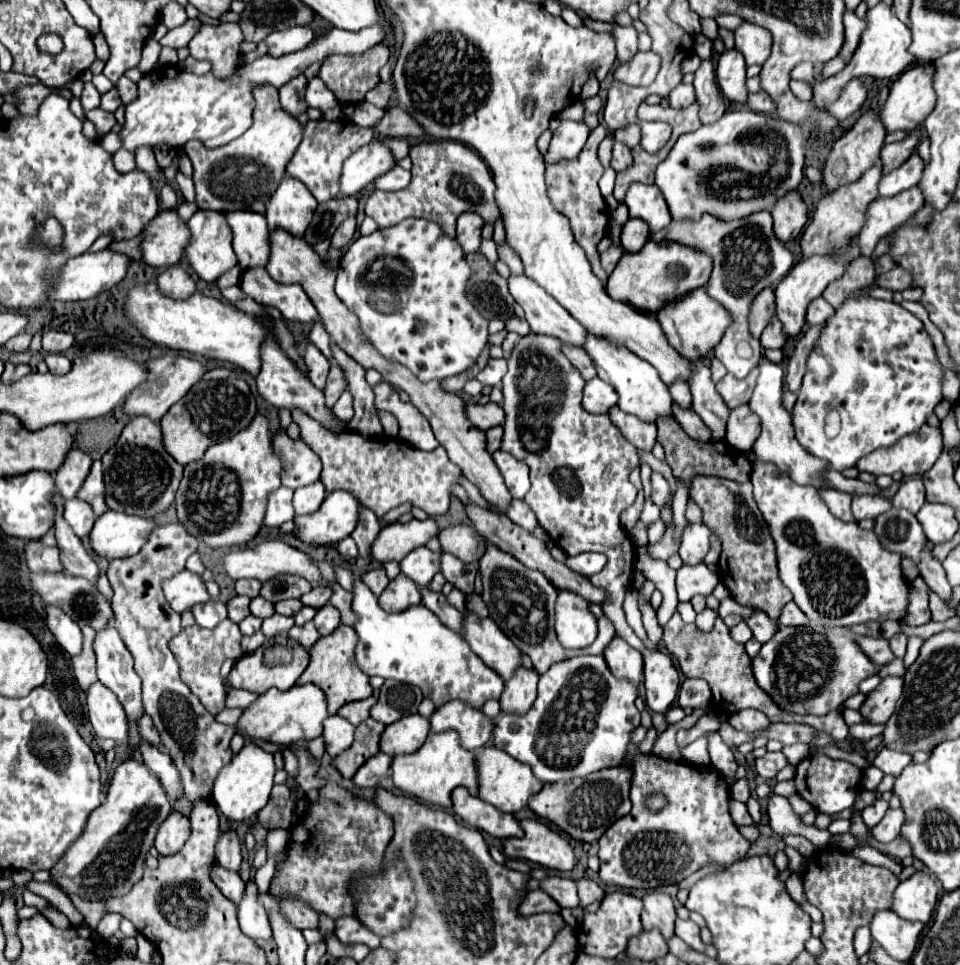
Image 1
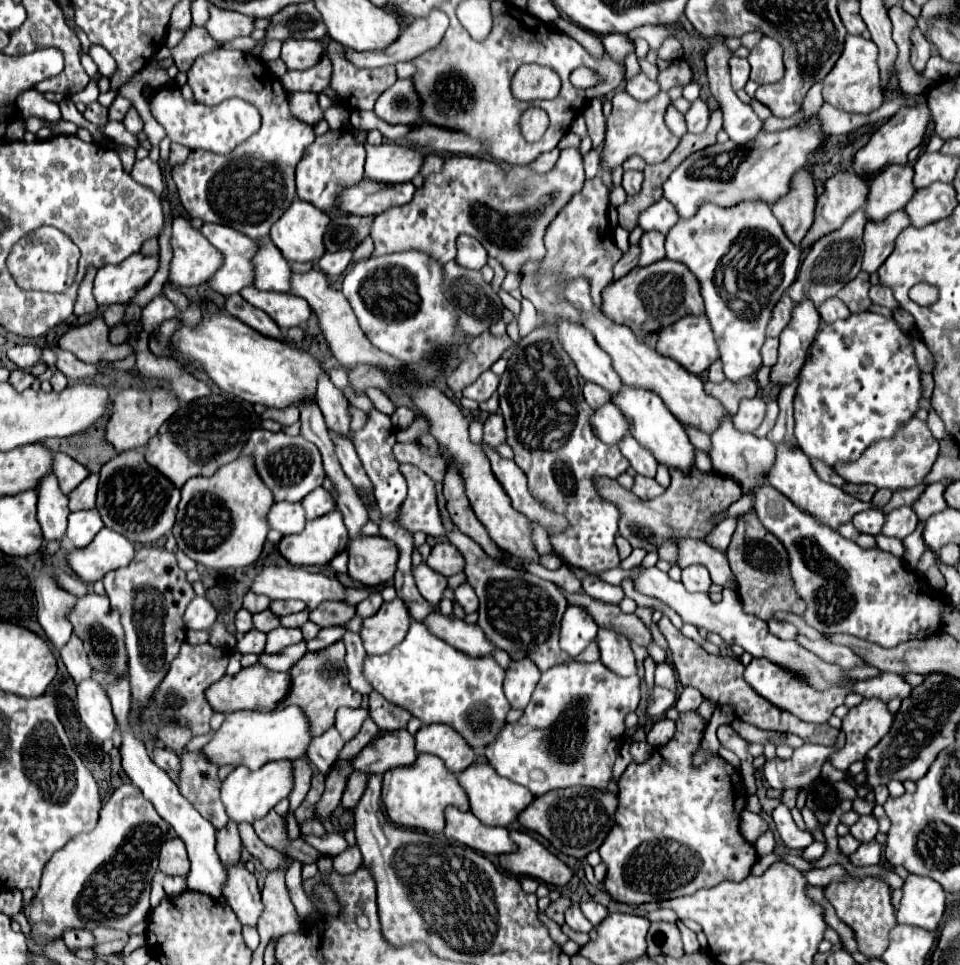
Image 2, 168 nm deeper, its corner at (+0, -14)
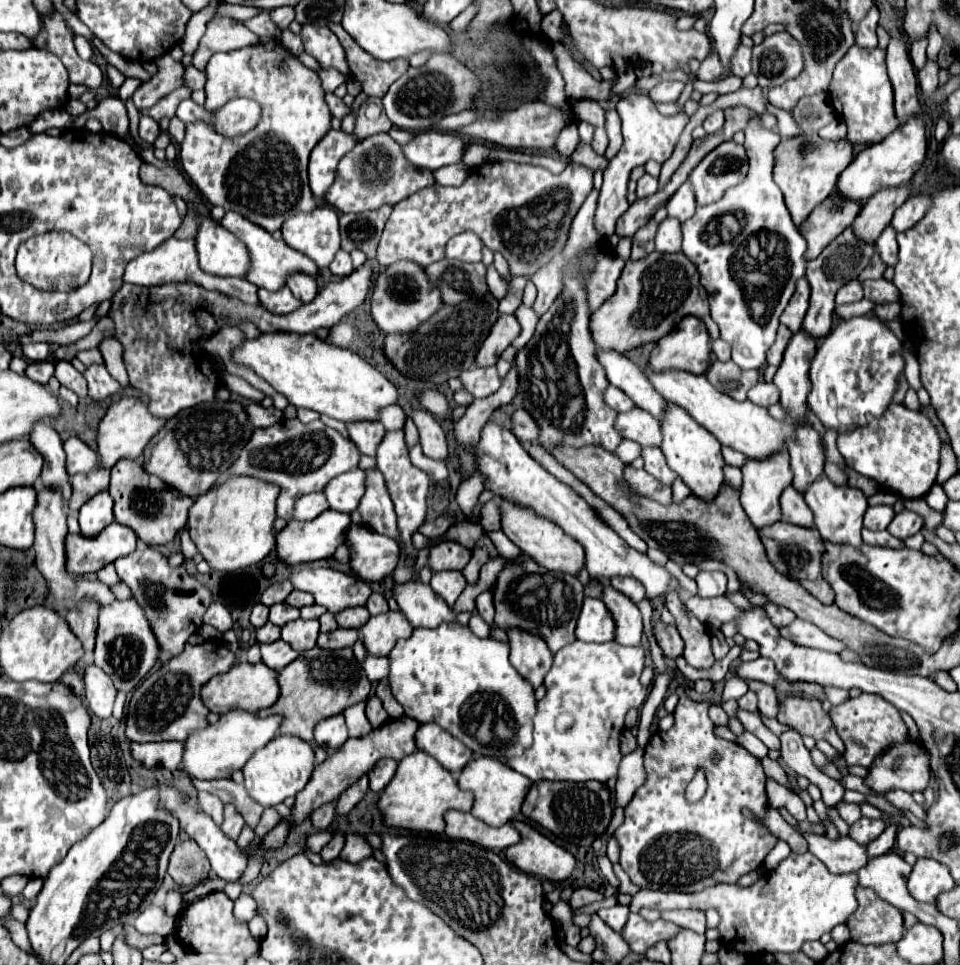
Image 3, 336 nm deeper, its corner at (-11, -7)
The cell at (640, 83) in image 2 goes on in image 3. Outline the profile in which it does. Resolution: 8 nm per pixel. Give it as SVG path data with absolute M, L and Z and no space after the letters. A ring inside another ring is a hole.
M662 81L648 95L650 95L650 99L660 101L660 103L672 103L680 97L680 93L684 91L684 85L686 83L682 83L682 81Z

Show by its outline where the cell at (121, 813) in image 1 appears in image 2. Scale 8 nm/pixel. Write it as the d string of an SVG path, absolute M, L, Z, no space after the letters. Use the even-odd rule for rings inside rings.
M121 784L107 804L99 812L97 826L87 832L69 840L55 856L45 864L41 886L31 900L31 904L23 910L29 924L33 926L33 936L39 938L41 944L49 942L51 938L59 938L65 928L87 928L93 930L97 926L109 926L117 930L129 930L133 924L143 922L149 912L149 888L151 878L157 872L159 850L167 840L169 824L155 812L153 804L143 798L137 786Z

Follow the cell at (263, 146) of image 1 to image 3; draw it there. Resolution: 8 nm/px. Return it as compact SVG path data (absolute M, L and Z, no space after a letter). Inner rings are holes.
M272 39L268 43L234 49L226 53L216 53L206 67L208 81L206 81L206 103L204 107L214 113L224 107L234 97L250 97L254 99L262 113L260 121L254 129L240 137L226 137L218 133L210 123L196 121L186 125L186 137L180 143L180 159L186 175L196 185L210 205L220 205L226 211L244 213L244 217L268 233L274 233L282 227L286 217L294 213L310 213L320 207L320 201L312 195L308 187L308 155L314 145L330 131L332 113L324 101L324 89L320 87L318 73L304 67L298 57L294 57L280 41Z

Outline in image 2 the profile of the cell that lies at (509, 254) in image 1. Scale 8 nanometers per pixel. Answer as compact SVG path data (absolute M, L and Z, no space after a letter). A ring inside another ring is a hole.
M527 298L521 300L521 314L519 314L517 322L519 322L519 332L521 332L521 336L527 336L527 334L535 328L535 324L537 324L535 308L533 308L533 304L531 304Z

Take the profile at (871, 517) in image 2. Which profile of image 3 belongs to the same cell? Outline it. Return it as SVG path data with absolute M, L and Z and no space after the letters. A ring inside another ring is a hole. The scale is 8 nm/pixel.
M890 505L868 507L868 511L864 515L864 527L868 531L882 531L890 525L892 519L894 519L894 509Z

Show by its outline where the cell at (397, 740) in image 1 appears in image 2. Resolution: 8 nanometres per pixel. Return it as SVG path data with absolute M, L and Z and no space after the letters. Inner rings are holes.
M407 730L387 732L375 742L367 744L363 752L355 758L355 770L365 770L369 774L383 774L397 766L411 766L417 760L415 736Z

